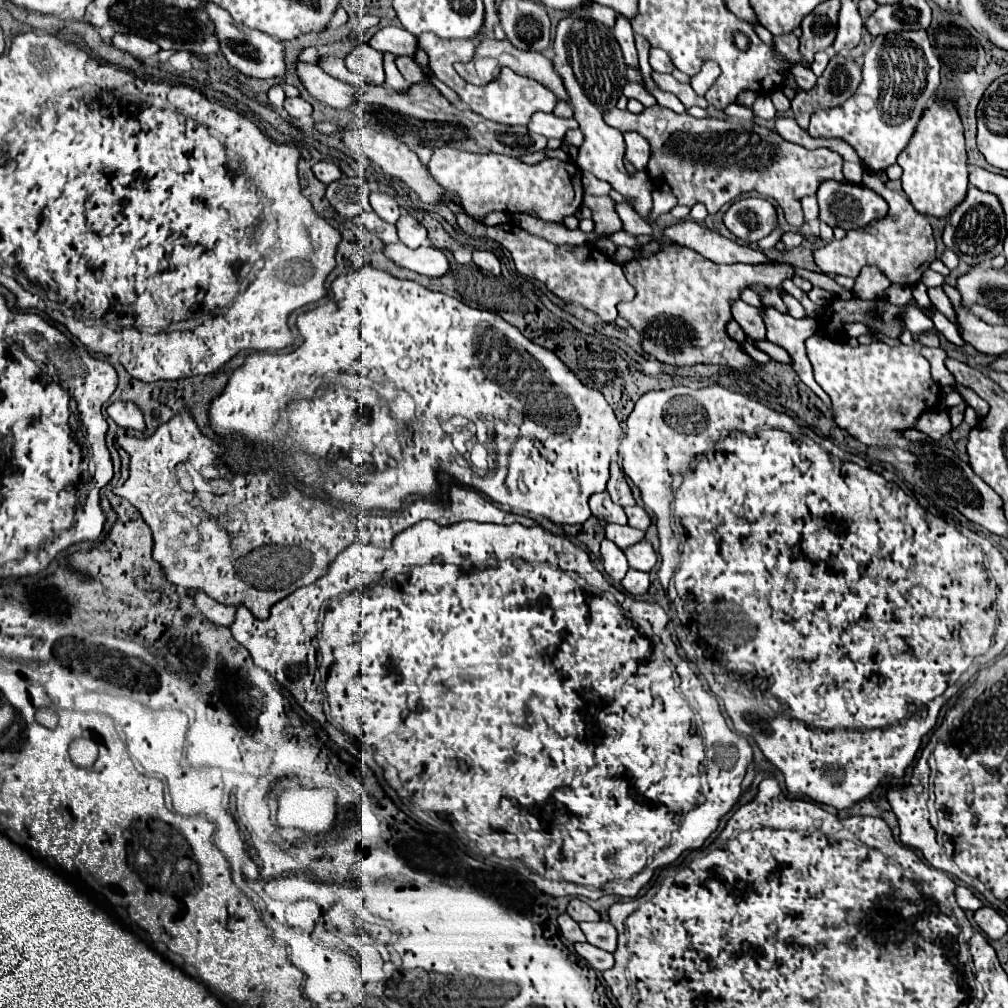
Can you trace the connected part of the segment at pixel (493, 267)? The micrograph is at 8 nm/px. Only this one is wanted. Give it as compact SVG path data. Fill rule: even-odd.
M474 252L472 260L482 270L486 270L486 272L490 272L494 276L500 276L500 260L496 258L496 254L492 254L492 252Z

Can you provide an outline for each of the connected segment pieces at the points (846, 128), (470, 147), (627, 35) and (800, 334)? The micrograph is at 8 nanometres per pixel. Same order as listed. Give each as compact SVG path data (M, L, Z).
M906 30L906 32L888 32L886 36L876 36L864 54L862 84L858 86L856 94L836 108L814 112L808 132L814 138L842 138L858 152L866 170L870 172L884 170L886 166L896 162L896 156L906 148L906 144L914 136L914 128L922 118L922 110L930 104L930 100L934 98L940 86L938 72L940 72L940 62L932 50L926 32Z
M430 78L422 84L412 84L404 92L398 92L390 86L364 86L358 96L358 102L354 104L354 118L362 118L364 124L378 126L380 132L384 132L386 136L394 136L396 140L402 140L410 148L440 148L448 144L452 148L466 152L498 152L516 158L546 148L546 138L532 134L526 126L504 126L498 122L490 122L472 110L452 106L430 82Z
M618 14L612 32L614 32L614 38L618 40L618 44L620 44L620 48L622 48L622 54L624 54L626 64L638 66L636 44L634 44L634 30L630 28L630 20L626 20L626 16Z
M764 306L760 310L760 316L768 330L766 338L770 342L782 346L784 350L788 350L788 354L792 356L792 366L794 366L796 374L816 392L816 395L827 406L830 406L829 396L812 376L812 366L810 366L810 360L808 360L806 348L804 348L804 340L816 332L816 320L812 316L796 320L788 312L780 312L774 306Z

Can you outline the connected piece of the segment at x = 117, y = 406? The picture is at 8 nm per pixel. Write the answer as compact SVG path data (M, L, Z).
M114 402L108 406L108 416L120 426L120 428L130 428L130 430L144 430L144 418L142 412L136 404L132 402Z

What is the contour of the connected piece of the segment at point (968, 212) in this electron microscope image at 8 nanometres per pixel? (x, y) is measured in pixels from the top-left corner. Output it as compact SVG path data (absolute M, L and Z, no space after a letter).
M974 186L968 188L966 200L962 200L950 214L950 222L944 228L944 244L954 250L966 264L982 264L1002 254L1002 244L1006 238L1006 218L998 196L992 192L982 192Z

